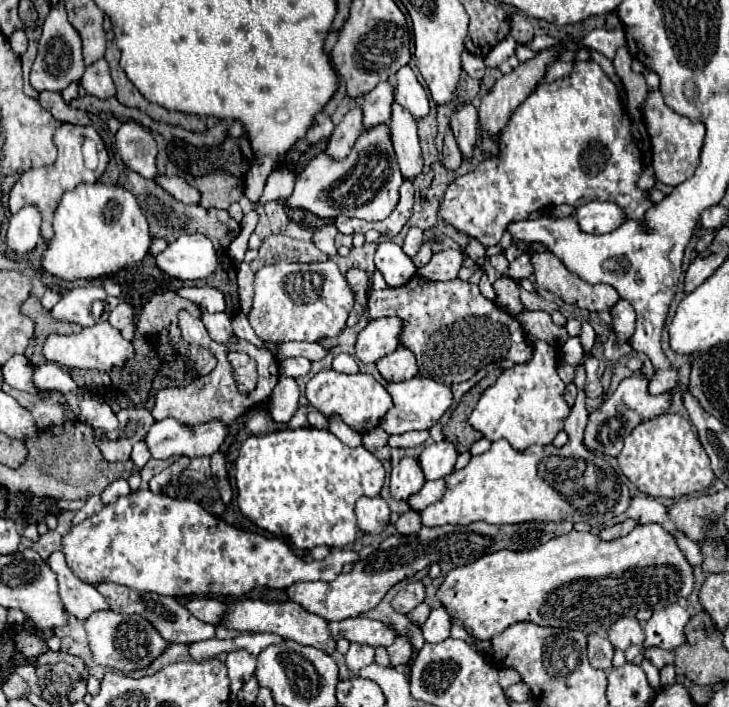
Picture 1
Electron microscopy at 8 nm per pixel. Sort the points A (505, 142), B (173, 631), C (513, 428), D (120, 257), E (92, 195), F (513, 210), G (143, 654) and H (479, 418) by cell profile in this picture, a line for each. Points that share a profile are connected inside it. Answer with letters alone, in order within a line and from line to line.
A F
B
C H
D E
G

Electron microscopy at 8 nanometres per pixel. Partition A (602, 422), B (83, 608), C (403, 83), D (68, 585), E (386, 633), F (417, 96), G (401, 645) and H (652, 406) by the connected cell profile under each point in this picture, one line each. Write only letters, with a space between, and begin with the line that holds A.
A H
B D
C F
E
G

